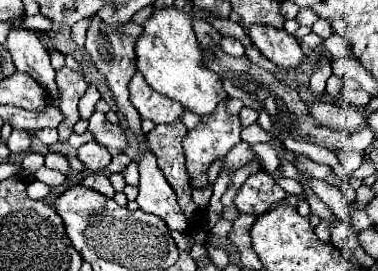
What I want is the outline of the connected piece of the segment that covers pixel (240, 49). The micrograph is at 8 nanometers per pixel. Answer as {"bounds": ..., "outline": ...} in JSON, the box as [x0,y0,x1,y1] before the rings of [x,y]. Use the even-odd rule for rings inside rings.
{"bounds":[219,37,245,57],"outline":[[[223,37],[219,43],[221,43],[223,51],[227,55],[231,55],[231,57],[243,57],[245,55],[245,47],[237,39],[233,39],[233,37]]]}

